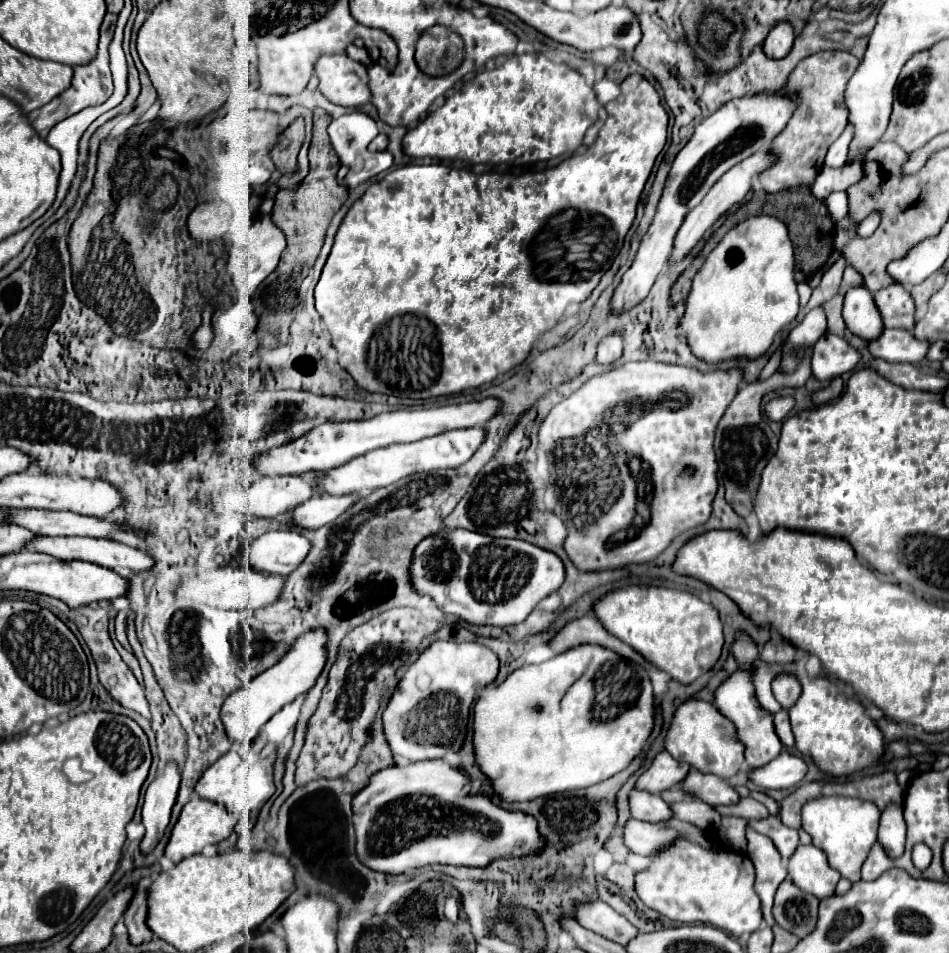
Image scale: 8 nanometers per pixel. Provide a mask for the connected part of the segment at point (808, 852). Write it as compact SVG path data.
M798 846L788 862L790 880L804 892L816 896L818 900L830 898L836 894L836 884L840 874L828 866L824 852L816 846Z

